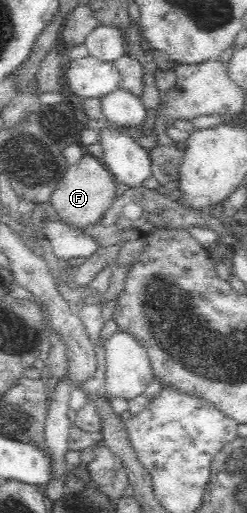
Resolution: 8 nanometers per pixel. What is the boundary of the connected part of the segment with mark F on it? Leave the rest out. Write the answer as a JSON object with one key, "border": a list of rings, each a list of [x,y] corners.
{"border":[[[88,154],[84,155],[75,165],[68,167],[58,187],[52,192],[50,202],[63,221],[74,228],[84,228],[91,225],[90,223],[96,223],[104,212],[112,207],[120,189],[104,163]]]}

